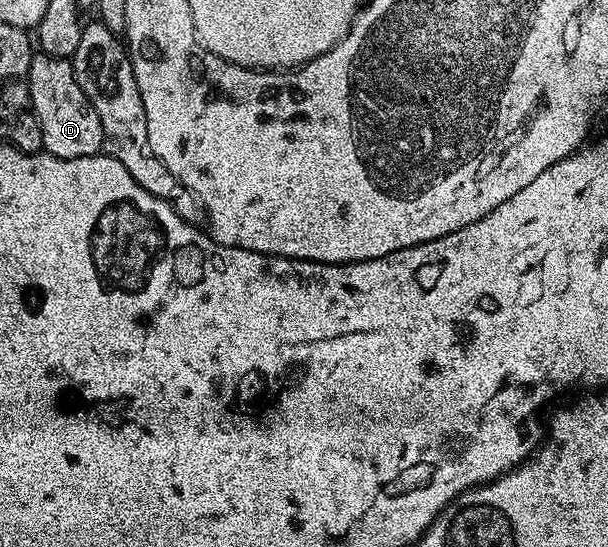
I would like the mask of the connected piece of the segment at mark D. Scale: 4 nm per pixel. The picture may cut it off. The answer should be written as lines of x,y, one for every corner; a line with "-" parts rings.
32,56
27,82
31,109
41,127
41,139
46,152
61,159
81,159
96,156
102,150
101,119
97,119
97,111
91,109
85,91
81,91
68,58

